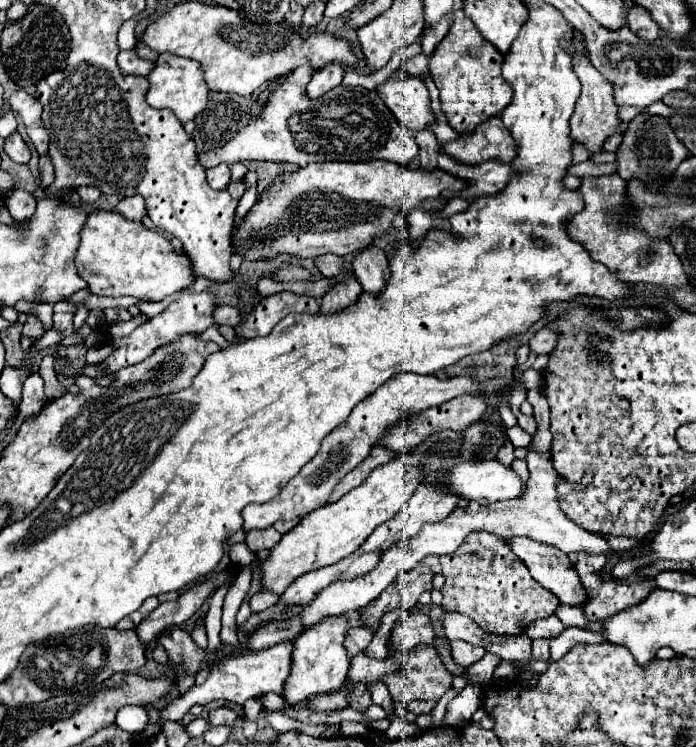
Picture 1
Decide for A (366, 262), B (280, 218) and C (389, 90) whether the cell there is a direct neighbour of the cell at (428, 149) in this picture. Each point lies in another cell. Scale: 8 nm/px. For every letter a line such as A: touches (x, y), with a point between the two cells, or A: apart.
A: apart
B: touches (428, 169)
C: touches (422, 128)

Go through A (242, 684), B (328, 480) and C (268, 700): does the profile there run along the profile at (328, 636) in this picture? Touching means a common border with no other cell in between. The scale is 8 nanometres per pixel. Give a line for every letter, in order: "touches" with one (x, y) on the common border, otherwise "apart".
A: touches (289, 668)
B: apart
C: touches (284, 700)

